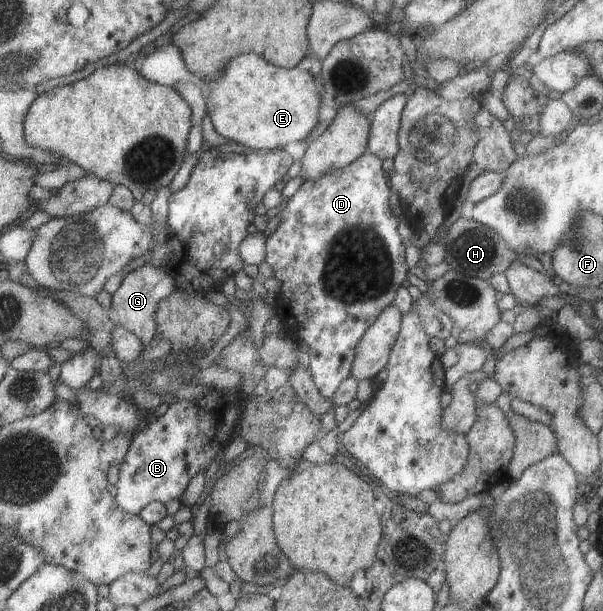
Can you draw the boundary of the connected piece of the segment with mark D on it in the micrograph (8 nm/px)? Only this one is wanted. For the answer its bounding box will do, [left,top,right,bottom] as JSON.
[266,153,407,399]

